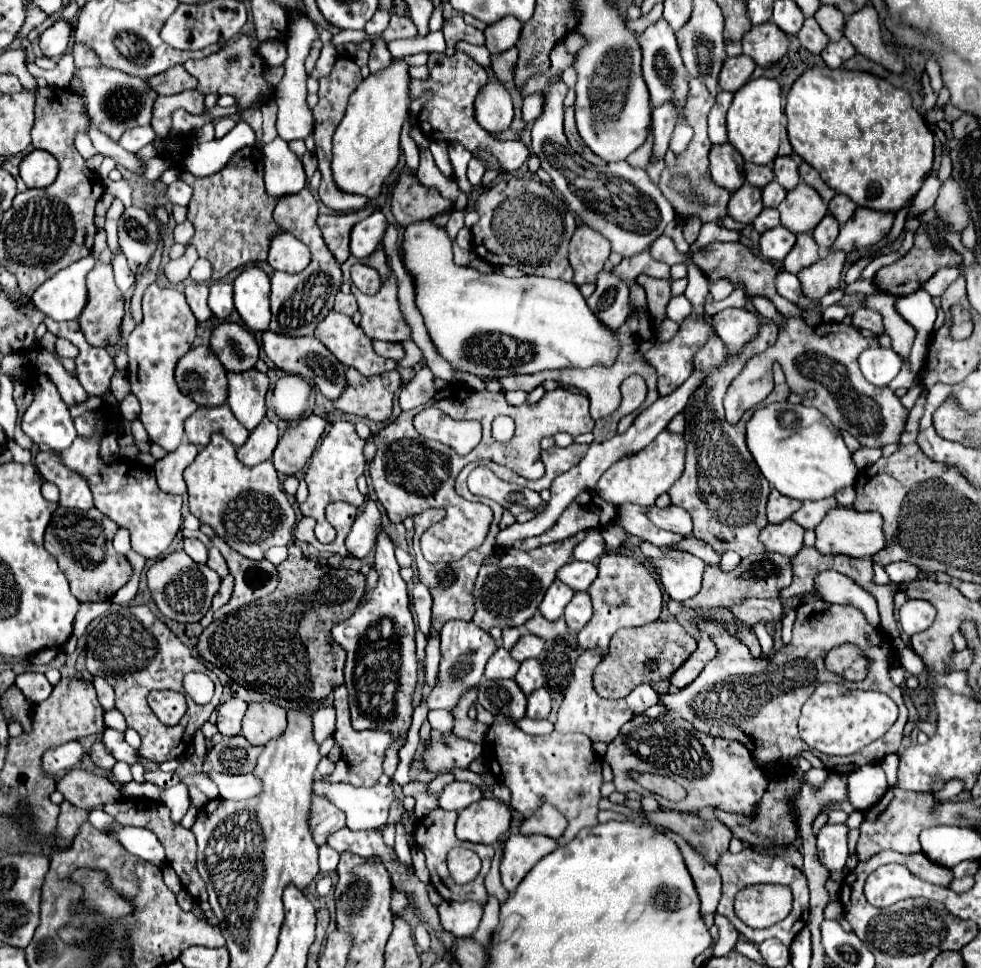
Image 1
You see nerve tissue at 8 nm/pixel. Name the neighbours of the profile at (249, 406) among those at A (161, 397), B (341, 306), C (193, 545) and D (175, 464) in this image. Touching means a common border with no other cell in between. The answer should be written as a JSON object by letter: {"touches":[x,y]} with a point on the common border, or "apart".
{"A":"apart","B":"apart","C":"apart","D":"apart"}

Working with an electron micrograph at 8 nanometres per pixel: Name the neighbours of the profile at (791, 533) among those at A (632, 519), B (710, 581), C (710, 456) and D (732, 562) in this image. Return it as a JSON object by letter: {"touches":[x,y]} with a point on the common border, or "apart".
{"A":"apart","B":{"touches":[779,553]},"C":{"touches":[760,539]},"D":"apart"}

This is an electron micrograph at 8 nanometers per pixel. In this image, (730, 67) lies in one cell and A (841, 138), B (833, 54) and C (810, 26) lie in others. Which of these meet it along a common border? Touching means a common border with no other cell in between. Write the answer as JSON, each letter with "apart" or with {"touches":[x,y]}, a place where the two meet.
{"A":"apart","B":"apart","C":"apart"}

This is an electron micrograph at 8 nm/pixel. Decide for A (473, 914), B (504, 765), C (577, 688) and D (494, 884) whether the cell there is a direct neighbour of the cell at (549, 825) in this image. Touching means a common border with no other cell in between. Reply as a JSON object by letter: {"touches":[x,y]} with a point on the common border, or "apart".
{"A":"apart","B":{"touches":[557,809]},"C":"apart","D":"apart"}

